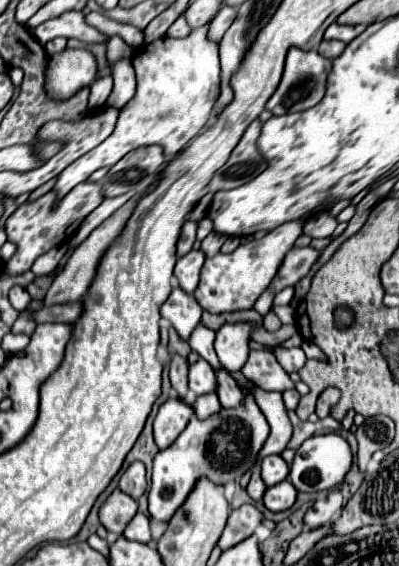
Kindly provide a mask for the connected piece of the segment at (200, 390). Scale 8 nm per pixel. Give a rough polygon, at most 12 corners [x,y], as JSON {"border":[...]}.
{"border":[[199,358],[189,366],[189,390],[197,396],[217,392],[217,376]]}

